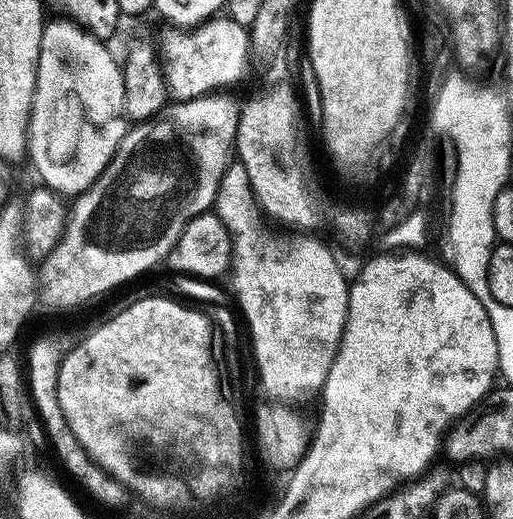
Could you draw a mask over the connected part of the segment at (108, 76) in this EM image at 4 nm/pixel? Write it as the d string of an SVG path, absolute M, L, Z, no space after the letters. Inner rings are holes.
M67 18L52 19L45 23L40 39L27 155L30 160L32 156L37 174L44 179L41 180L43 187L51 188L61 197L75 198L87 191L102 174L130 128L124 115L124 73L105 41L91 36Z

